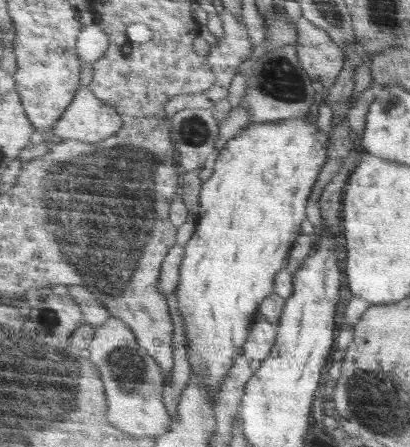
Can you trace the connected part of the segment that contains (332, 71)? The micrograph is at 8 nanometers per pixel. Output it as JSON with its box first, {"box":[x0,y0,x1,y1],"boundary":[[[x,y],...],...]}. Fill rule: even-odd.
{"box":[296,17,345,87],"boundary":[[[307,17],[299,18],[297,25],[300,39],[296,46],[302,65],[314,81],[321,82],[326,87],[332,87],[345,68],[345,53],[341,52],[341,48],[337,46],[334,38],[324,28],[318,27]]]}

